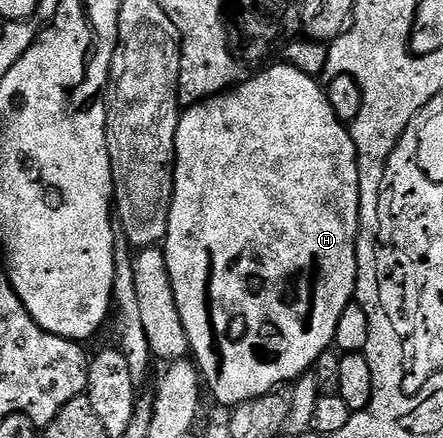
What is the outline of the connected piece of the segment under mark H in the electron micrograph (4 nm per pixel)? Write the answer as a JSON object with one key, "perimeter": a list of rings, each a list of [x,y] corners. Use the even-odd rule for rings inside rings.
{"perimeter":[[[285,62],[285,64],[276,64],[273,68],[258,73],[257,76],[251,76],[249,75],[243,82],[229,88],[226,92],[220,93],[218,96],[211,96],[210,99],[203,100],[200,104],[193,104],[183,109],[180,125],[176,131],[176,177],[172,183],[172,205],[168,215],[168,235],[162,241],[166,266],[170,270],[170,282],[178,306],[178,314],[182,318],[182,326],[188,335],[188,347],[194,357],[194,363],[200,369],[207,391],[209,388],[212,391],[213,398],[220,404],[228,404],[227,406],[250,402],[254,398],[258,398],[263,392],[272,392],[278,387],[288,386],[299,380],[315,365],[316,360],[323,352],[329,351],[333,347],[332,339],[335,336],[337,344],[335,344],[335,347],[341,353],[346,353],[363,351],[369,334],[366,312],[362,310],[360,304],[354,301],[356,294],[356,239],[360,233],[360,183],[358,182],[358,162],[356,161],[356,147],[352,141],[352,133],[346,127],[345,121],[339,120],[334,114],[325,89],[321,85],[319,88],[316,85],[319,83],[313,77],[307,76],[301,68]]]}

